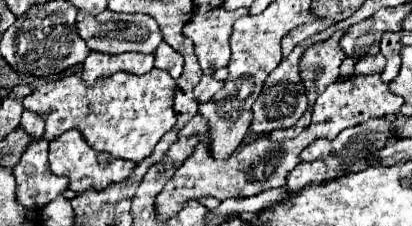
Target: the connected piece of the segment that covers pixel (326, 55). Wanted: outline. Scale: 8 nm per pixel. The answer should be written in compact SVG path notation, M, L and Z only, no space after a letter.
M336 31L322 43L314 43L300 55L300 77L306 85L306 95L312 101L338 79L340 63L346 57L340 39L346 31Z

